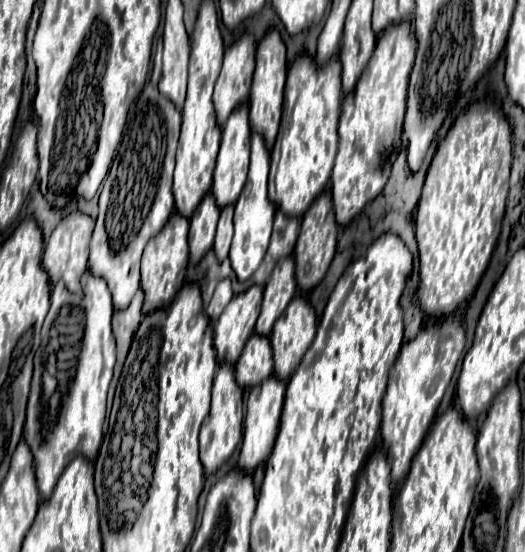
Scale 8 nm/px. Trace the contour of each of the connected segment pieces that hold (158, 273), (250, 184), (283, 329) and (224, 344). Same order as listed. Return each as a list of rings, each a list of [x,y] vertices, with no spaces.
[[[173,212],[163,226],[163,230],[147,242],[143,260],[141,260],[141,288],[145,292],[145,304],[143,312],[149,312],[149,308],[161,308],[161,304],[169,304],[177,290],[185,282],[185,270],[189,262],[189,248],[187,248],[187,230],[189,230],[189,220]]]
[[[253,132],[251,134],[249,174],[247,174],[247,182],[243,186],[243,192],[241,192],[239,200],[235,202],[235,218],[233,218],[235,234],[233,234],[233,242],[231,242],[231,250],[229,250],[231,266],[241,282],[247,280],[257,270],[257,266],[261,264],[265,250],[269,246],[275,204],[267,198],[267,172],[269,172],[269,150],[263,142],[263,136]]]
[[[295,296],[285,308],[285,314],[275,322],[273,332],[269,336],[277,378],[287,380],[295,372],[297,364],[301,362],[301,356],[313,342],[315,328],[315,310],[305,298]]]
[[[251,286],[243,294],[237,294],[223,310],[219,320],[215,322],[213,344],[217,350],[219,362],[235,364],[237,356],[241,356],[241,348],[245,340],[253,334],[257,316],[261,312],[263,288]]]

